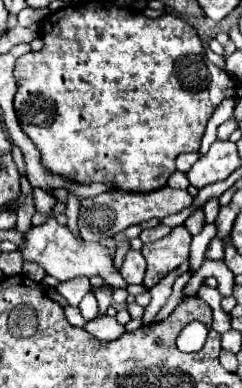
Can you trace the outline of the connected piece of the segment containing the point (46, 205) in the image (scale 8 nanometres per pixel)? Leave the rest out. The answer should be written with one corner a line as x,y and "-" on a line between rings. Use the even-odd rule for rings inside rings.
33,187
33,197
35,210
37,210
37,212
41,212
41,214
51,214
56,203
54,197
37,187

